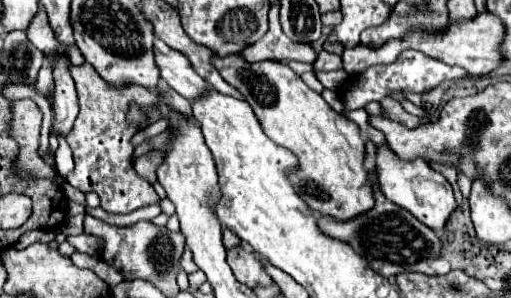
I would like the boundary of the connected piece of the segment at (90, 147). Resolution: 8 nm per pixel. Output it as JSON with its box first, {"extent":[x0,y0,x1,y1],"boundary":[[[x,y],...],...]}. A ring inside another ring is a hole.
{"extent":[67,63,159,213],"boundary":[[[69,63],[69,71],[71,77],[79,81],[79,117],[71,135],[67,137],[67,143],[75,157],[75,171],[67,177],[67,181],[83,193],[95,191],[101,199],[101,207],[109,213],[131,213],[139,207],[159,203],[155,189],[131,167],[131,137],[135,135],[135,127],[125,121],[127,103],[131,103],[131,99],[135,99],[135,103],[151,103],[155,95],[139,85],[115,91],[115,87],[107,87],[107,83],[103,83],[103,79],[89,63],[83,63],[79,67]]]}

